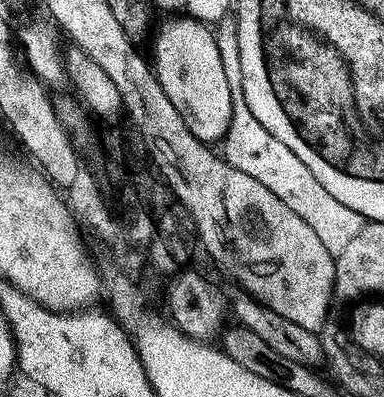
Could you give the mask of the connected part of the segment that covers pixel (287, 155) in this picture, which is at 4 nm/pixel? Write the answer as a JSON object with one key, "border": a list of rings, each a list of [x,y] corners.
{"border":[[[226,16],[216,23],[215,33],[219,44],[219,56],[223,56],[223,72],[227,72],[227,85],[231,88],[231,124],[227,128],[223,139],[223,157],[239,172],[247,172],[247,176],[255,176],[263,188],[271,188],[295,216],[303,216],[311,228],[315,228],[315,236],[323,240],[323,248],[331,255],[337,255],[347,248],[347,243],[365,227],[367,219],[355,208],[347,208],[347,204],[339,204],[315,176],[311,176],[311,168],[283,144],[283,140],[275,140],[259,120],[247,108],[247,100],[243,96],[243,68],[239,64],[239,32],[237,31],[237,19],[233,16]]]}

